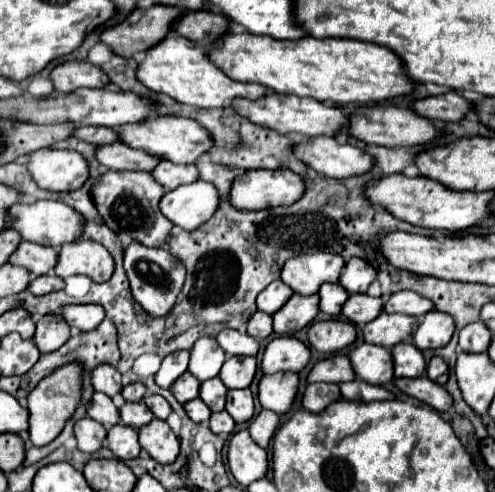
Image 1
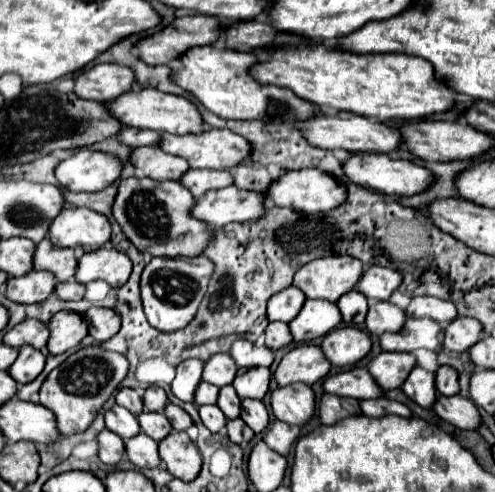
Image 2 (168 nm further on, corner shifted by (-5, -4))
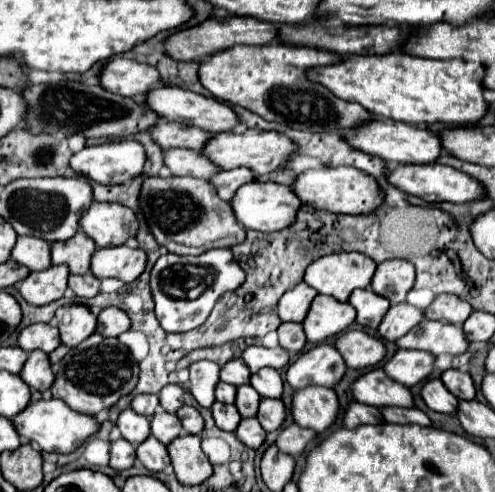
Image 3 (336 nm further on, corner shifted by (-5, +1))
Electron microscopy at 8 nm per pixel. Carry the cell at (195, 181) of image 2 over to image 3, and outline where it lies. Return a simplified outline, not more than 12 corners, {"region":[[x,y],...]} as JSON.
{"region":[[247,167],[217,173],[211,183],[221,199],[231,201],[235,189],[255,179]]}

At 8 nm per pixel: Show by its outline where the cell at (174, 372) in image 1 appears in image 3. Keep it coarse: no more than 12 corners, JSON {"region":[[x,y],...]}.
{"region":[[197,361],[189,367],[189,391],[201,407],[215,403],[219,365]]}

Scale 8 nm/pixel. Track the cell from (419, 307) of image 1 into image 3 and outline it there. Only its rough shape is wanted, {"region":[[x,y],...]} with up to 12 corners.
{"region":[[453,293],[439,295],[425,309],[427,319],[463,325],[471,303]]}

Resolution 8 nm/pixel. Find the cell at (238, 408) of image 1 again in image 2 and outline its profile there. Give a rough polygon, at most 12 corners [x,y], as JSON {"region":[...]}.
{"region":[[243,400],[241,420],[255,432],[269,426],[261,400]]}

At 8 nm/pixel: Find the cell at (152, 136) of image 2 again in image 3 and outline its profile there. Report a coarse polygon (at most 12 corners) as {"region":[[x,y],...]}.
{"region":[[161,119],[149,133],[163,151],[201,151],[215,135]]}

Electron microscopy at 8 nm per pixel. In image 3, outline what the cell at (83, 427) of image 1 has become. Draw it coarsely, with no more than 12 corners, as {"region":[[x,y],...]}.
{"region":[[111,443],[111,467],[123,471],[135,463],[135,445]]}

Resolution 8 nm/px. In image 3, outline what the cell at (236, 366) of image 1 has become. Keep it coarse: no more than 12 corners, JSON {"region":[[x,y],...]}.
{"region":[[277,369],[251,375],[261,397],[279,399],[283,379]]}

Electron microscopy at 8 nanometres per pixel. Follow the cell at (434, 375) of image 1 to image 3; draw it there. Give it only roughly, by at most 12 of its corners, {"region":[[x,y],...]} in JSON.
{"region":[[449,369],[441,375],[445,387],[461,401],[475,399],[469,373]]}

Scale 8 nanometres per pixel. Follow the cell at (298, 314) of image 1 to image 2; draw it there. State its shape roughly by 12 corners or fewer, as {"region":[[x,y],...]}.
{"region":[[305,300],[289,322],[295,342],[331,332],[341,312],[327,300]]}

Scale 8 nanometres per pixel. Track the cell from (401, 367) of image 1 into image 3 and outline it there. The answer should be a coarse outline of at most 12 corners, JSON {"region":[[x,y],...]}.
{"region":[[439,379],[421,391],[429,409],[455,415],[459,399]]}

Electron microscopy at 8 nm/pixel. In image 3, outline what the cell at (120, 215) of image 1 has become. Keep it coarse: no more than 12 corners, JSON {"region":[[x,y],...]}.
{"region":[[145,177],[139,203],[175,255],[247,235],[203,179]]}

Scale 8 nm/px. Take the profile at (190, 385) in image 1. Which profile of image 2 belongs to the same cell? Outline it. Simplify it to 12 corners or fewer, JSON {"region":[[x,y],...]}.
{"region":[[201,382],[195,390],[195,404],[215,404],[219,388]]}

